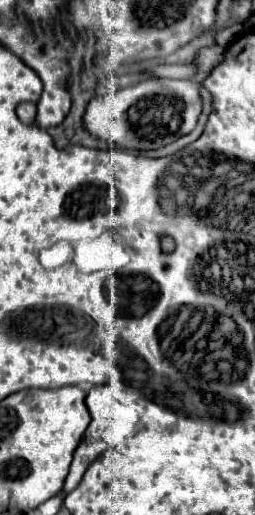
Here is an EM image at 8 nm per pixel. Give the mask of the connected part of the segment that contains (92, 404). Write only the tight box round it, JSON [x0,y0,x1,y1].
[62,385,138,495]

